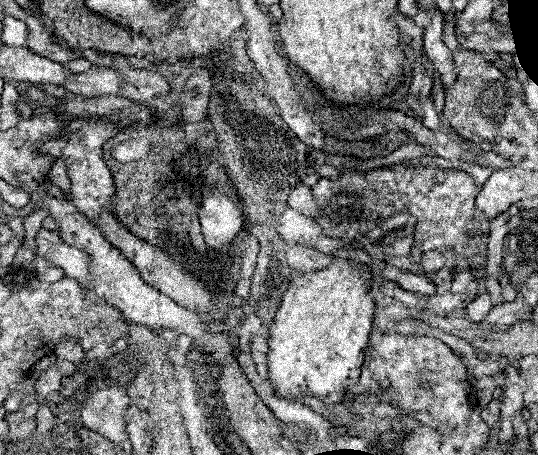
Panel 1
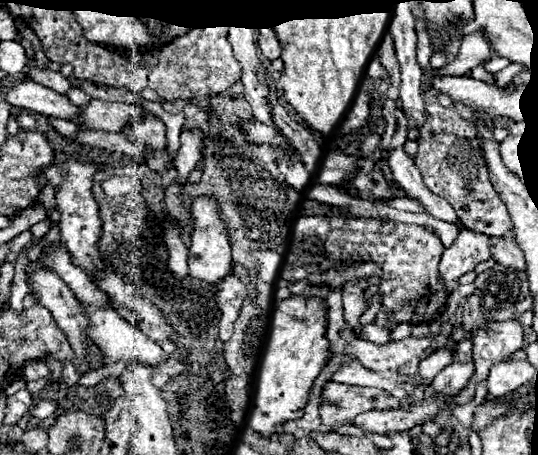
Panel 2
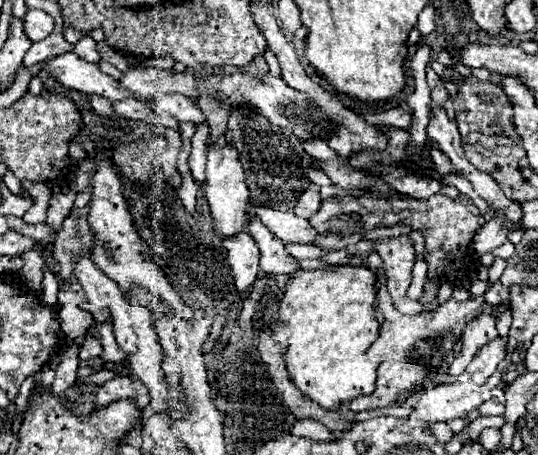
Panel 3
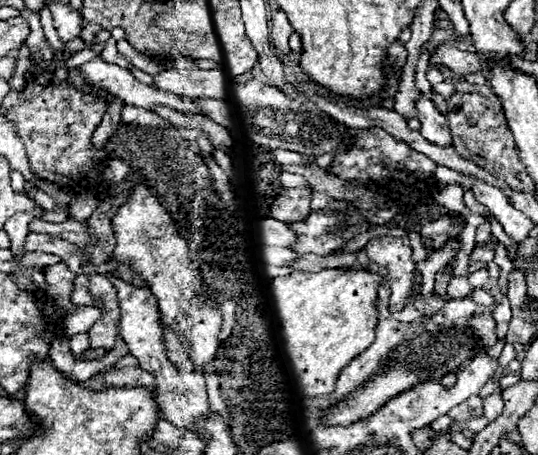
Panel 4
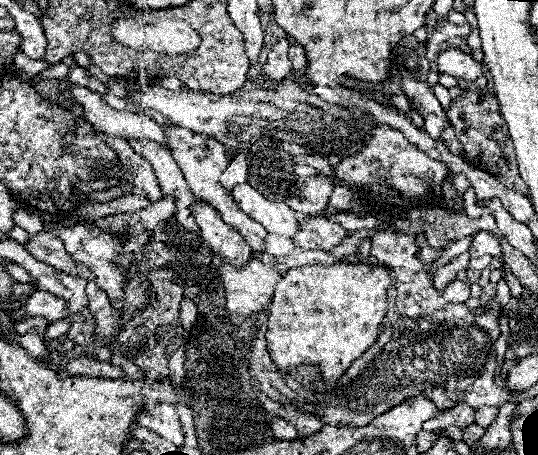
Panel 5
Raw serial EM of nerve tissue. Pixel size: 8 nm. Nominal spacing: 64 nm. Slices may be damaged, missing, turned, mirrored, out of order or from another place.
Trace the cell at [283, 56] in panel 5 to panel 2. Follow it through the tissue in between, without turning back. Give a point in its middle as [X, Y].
[269, 43]

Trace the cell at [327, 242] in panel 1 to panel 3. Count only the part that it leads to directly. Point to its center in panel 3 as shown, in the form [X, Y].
[303, 251]

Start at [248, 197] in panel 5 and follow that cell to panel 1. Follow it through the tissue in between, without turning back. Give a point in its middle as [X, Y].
[295, 229]

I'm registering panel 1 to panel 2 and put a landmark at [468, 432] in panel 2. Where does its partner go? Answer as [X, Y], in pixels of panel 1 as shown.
[517, 372]

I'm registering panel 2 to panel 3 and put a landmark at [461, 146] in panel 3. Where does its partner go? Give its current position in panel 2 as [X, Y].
[419, 175]

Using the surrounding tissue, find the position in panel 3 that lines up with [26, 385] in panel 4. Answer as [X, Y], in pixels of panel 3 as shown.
[23, 391]

